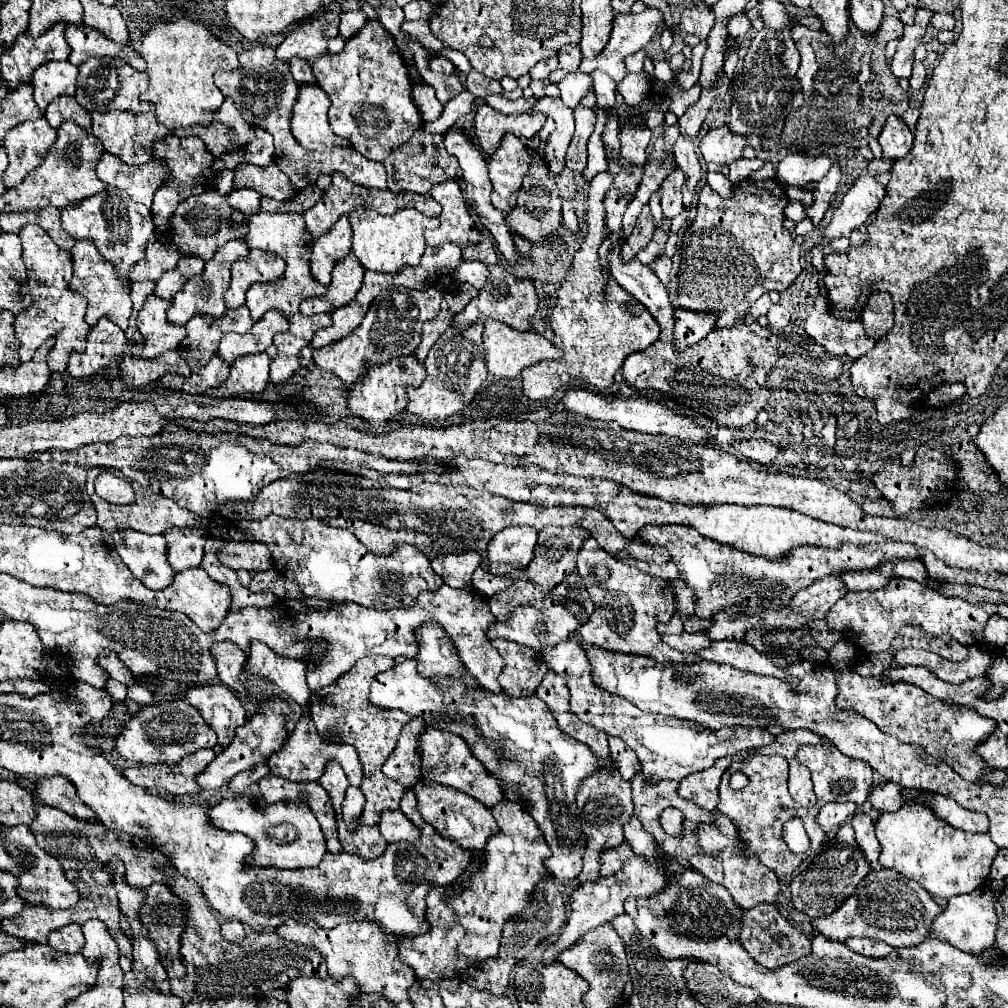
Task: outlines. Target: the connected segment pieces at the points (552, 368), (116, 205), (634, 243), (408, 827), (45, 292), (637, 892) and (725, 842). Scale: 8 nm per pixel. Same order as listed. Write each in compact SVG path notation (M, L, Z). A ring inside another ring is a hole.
M608 171L598 173L590 181L588 215L586 215L588 235L582 241L582 247L580 247L581 239L576 239L578 251L574 255L574 263L568 272L566 271L566 281L559 289L557 304L552 313L554 345L564 351L564 357L560 361L546 361L522 371L522 389L524 395L532 401L552 399L558 389L568 389L584 383L592 385L596 391L608 389L614 383L614 375L616 371L620 371L624 359L634 351L642 351L650 347L660 335L660 327L654 321L654 317L648 313L648 309L642 303L638 303L630 293L626 293L614 279L610 279L608 283L606 289L608 297L604 299L604 295L600 295L604 289L604 275L600 267L598 250L600 243L606 237L604 195L610 189L610 185L612 185L612 175ZM582 337L586 339L582 341Z
M108 187L106 191L86 201L80 201L74 207L62 209L62 229L76 241L90 239L96 245L98 253L106 261L116 265L118 279L124 285L130 285L130 277L128 277L130 267L144 257L144 249L148 243L148 237L154 231L154 223L152 223L152 213L146 205L134 203L124 191Z
M645 205L642 209L642 213L640 213L638 219L636 219L636 225L634 225L630 239L622 245L622 253L620 253L622 261L626 263L626 261L634 259L636 253L638 253L642 247L646 247L646 243L650 243L652 235L654 235L654 221L652 221L649 206Z
M386 811L380 817L380 833L388 843L398 843L398 841L416 841L420 837L420 829L412 823L406 821L406 815L398 811Z
M26 225L20 231L22 239L22 261L28 271L28 293L32 297L32 305L16 315L14 331L16 339L20 341L18 353L20 361L30 361L34 351L48 339L54 337L56 343L48 351L48 367L52 373L66 371L68 357L76 351L84 351L86 347L86 335L90 333L90 327L84 321L86 315L86 299L74 291L68 289L70 277L72 277L72 261L68 251L58 249L58 245L38 227L38 225Z
M632 855L630 861L612 877L600 877L598 881L588 881L576 887L576 891L570 897L570 921L564 925L562 935L558 941L554 941L546 951L544 951L544 959L546 963L554 963L556 955L562 953L564 949L568 949L570 945L574 945L584 933L592 931L594 927L612 921L614 917L624 913L624 901L626 897L652 897L656 895L662 887L666 885L666 869L664 863L648 863L644 857Z
M714 813L714 819L716 819L716 825L700 825L700 829L698 829L698 839L706 853L722 851L724 847L740 841L738 829L726 815Z

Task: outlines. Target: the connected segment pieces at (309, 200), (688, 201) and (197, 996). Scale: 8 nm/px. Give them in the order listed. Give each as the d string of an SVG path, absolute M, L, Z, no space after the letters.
M309 185L294 197L294 201L276 201L270 197L262 197L260 207L262 207L262 211L270 211L270 213L304 213L316 201L322 199L322 193L324 193L324 189Z
M680 135L674 145L674 157L676 157L678 167L686 175L686 181L682 185L682 203L684 203L684 209L690 209L694 201L694 193L702 181L702 165L694 151L694 141L690 137Z
M174 873L164 885L168 885L182 901L184 907L184 933L180 939L180 957L182 963L188 971L184 979L172 979L170 981L170 993L180 997L186 1003L196 1003L196 1001L208 1001L210 997L226 997L226 995L278 995L284 991L284 987L290 983L294 977L326 977L326 961L322 961L322 953L318 953L312 947L298 945L292 941L286 941L276 935L274 929L264 929L262 933L250 933L246 935L240 943L228 943L222 933L220 925L210 911L210 903L206 897L202 897L202 889L198 889L196 881L188 881L180 873Z

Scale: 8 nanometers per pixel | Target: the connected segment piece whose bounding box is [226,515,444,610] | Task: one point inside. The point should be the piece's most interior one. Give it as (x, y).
(328, 563)

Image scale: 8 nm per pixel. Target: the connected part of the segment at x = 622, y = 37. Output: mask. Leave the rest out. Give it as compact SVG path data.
M646 7L642 13L636 13L636 15L634 15L634 13L618 13L618 15L614 17L614 29L612 29L612 35L610 35L610 41L608 41L606 49L604 49L600 55L596 55L594 59L582 59L578 71L590 75L592 71L602 69L602 71L606 71L616 83L622 81L622 79L626 77L624 59L626 59L628 55L640 51L640 49L652 39L652 35L656 33L658 25L662 25L662 23L664 23L662 13L660 13L658 9L652 9L652 7Z

